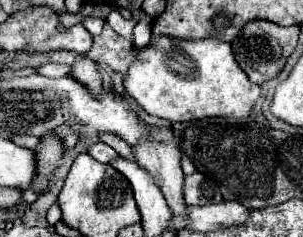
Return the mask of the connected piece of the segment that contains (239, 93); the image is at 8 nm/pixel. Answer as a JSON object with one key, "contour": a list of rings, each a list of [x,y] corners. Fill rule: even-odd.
{"contour":[[[159,38],[153,46],[139,50],[137,60],[125,76],[127,94],[151,116],[169,122],[191,122],[203,118],[247,118],[261,88],[253,84],[233,58],[231,44],[205,40]]]}

